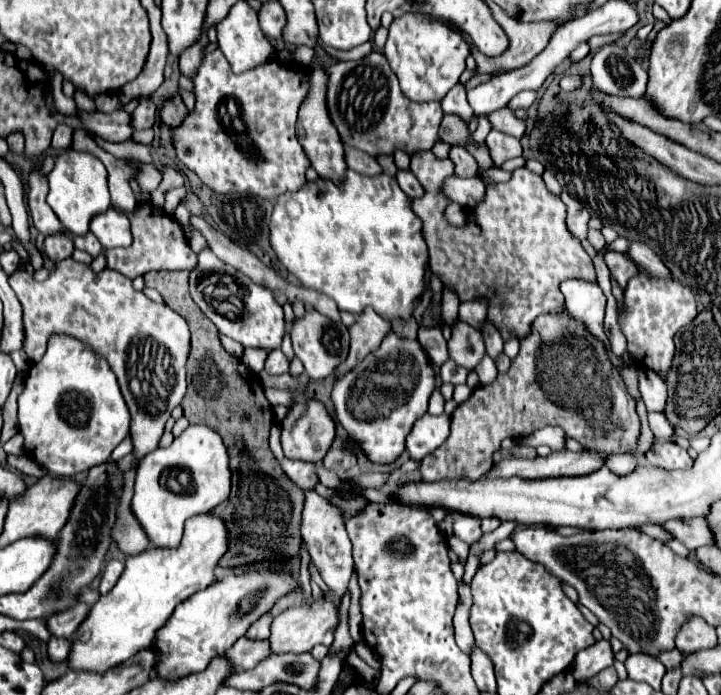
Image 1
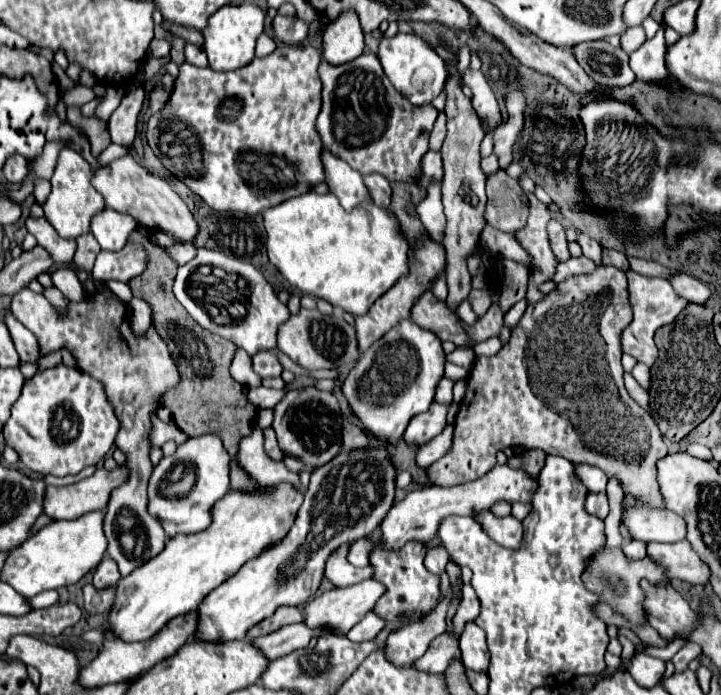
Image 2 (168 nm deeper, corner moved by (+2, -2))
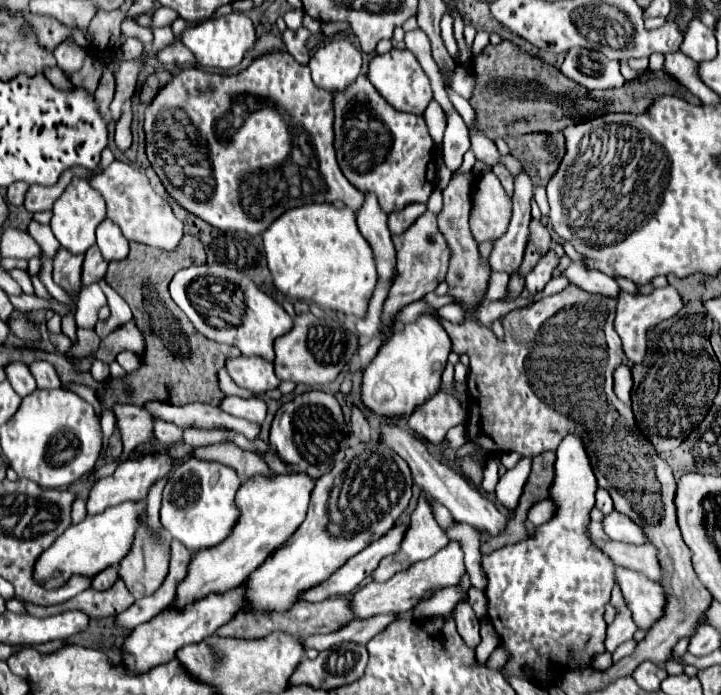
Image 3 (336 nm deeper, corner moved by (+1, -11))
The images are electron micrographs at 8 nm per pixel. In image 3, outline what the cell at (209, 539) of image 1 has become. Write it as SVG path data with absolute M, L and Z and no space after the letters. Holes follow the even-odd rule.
M306 472L254 476L248 482L244 482L236 496L240 508L238 524L234 526L228 540L224 540L222 544L194 552L188 576L178 584L176 598L172 604L190 604L190 600L200 600L202 594L226 592L242 584L248 578L248 574L262 566L264 560L274 550L278 550L304 522L312 488L314 478L310 478Z

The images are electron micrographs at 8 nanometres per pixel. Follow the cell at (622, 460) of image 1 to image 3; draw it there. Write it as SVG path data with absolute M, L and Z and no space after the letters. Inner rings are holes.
M618 588L612 592L610 604L616 608L616 618L614 618L614 622L612 622L612 624L608 626L608 630L606 630L604 648L606 648L606 652L612 654L622 642L632 640L632 636L634 636L634 632L638 630L638 626L634 624L632 614L630 614L630 610L626 608L626 604L624 604L622 594L618 592Z

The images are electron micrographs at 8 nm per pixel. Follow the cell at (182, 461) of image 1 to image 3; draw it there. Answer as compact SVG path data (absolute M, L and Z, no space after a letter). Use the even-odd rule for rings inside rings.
M188 460L170 472L162 494L160 520L170 538L182 542L192 552L212 548L228 538L238 522L240 510L234 502L242 480L236 470L220 462Z

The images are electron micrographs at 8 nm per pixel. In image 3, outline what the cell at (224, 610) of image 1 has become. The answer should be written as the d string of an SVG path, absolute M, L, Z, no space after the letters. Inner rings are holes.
M364 442L346 450L346 456L316 480L304 524L278 548L254 574L248 576L250 610L290 608L298 592L326 580L348 558L366 548L372 538L384 536L406 510L412 496L412 472L408 464L386 444Z

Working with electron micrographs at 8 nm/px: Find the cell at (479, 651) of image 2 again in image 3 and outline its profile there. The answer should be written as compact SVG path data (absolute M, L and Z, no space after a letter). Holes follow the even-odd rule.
M458 602L454 606L452 614L454 614L456 626L458 626L458 634L466 640L466 644L470 644L472 648L476 648L480 644L480 634L478 634L480 620L474 614L474 610L470 608L470 604L468 602Z

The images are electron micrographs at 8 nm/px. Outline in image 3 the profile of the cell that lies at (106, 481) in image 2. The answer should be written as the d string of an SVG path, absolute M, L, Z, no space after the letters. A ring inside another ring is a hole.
M156 452L156 454L146 454L142 458L132 458L126 460L122 464L118 464L118 468L114 470L114 474L96 480L90 498L88 498L88 514L94 512L102 512L108 506L116 506L122 504L126 500L146 500L148 490L154 482L158 482L160 478L164 478L166 474L170 474L174 470L174 460L170 458L168 452Z

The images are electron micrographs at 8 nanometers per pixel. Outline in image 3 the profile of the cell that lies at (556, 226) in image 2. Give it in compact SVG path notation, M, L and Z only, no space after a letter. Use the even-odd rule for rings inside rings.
M548 252L538 264L536 268L526 276L526 288L528 292L534 296L538 292L544 290L544 286L550 282L552 278L552 270L558 266L558 256L554 252Z

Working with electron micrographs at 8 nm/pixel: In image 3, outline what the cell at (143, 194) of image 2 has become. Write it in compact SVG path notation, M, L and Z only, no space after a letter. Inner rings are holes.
M114 160L102 174L94 176L90 180L90 186L96 188L108 206L108 218L120 226L122 234L128 240L148 244L152 248L162 248L162 250L174 250L178 242L182 240L182 222L172 214L172 208L168 206L166 200L162 200L150 186L146 174L142 170L132 168L126 162Z

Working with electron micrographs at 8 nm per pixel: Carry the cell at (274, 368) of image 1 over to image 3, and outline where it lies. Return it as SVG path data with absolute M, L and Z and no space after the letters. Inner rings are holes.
M236 356L226 360L226 370L230 378L254 392L254 394L264 394L266 390L278 388L280 380L274 376L274 366L268 360L262 360L260 356Z

